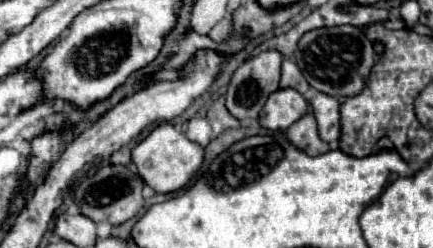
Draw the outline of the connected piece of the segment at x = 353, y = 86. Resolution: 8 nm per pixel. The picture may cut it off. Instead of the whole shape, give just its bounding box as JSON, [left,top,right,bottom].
[295,25,377,99]

